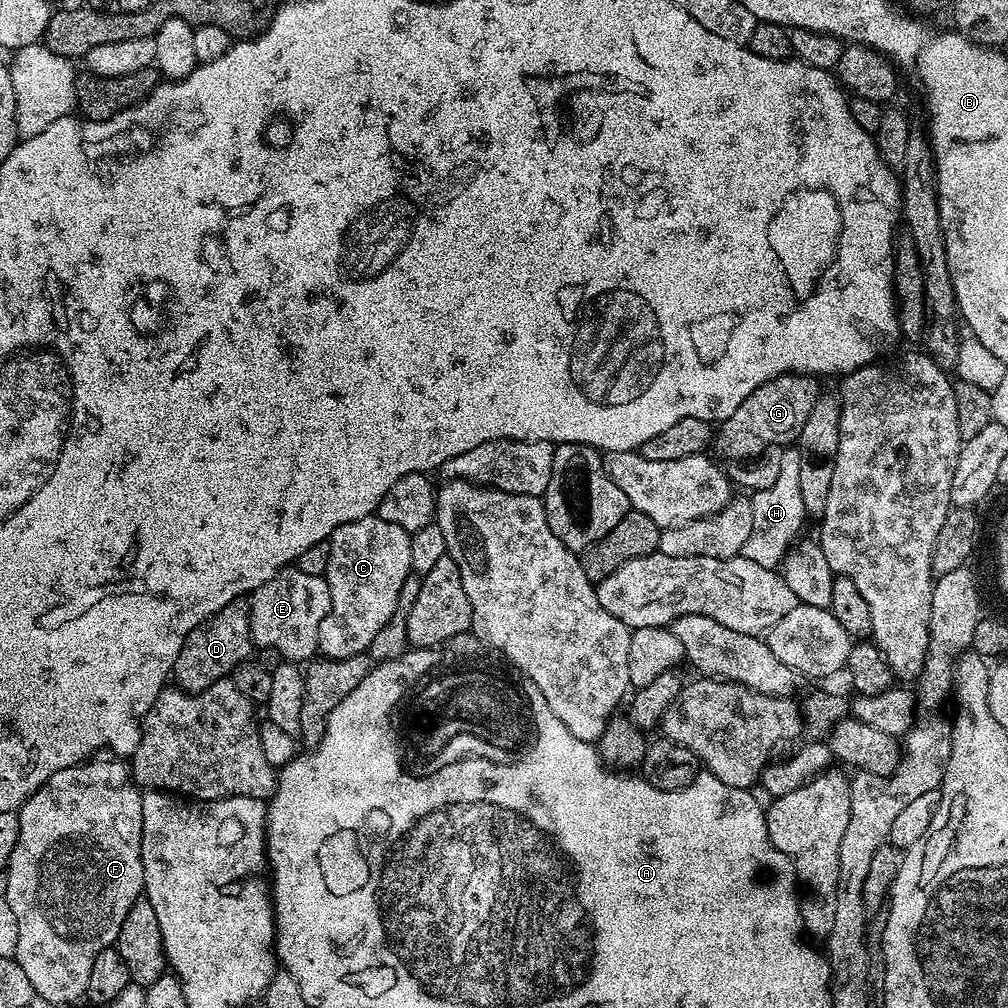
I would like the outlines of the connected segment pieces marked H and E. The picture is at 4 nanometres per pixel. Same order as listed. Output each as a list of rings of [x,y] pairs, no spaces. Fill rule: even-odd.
[[[785,447],[778,482],[774,482],[770,490],[751,493],[750,499],[754,506],[754,530],[750,530],[750,538],[746,538],[746,546],[742,554],[750,558],[750,562],[758,562],[758,566],[779,569],[797,539],[796,534],[803,526],[804,520],[806,521],[806,513],[802,506],[802,489],[798,482],[799,461],[799,447]],[[792,539],[794,539],[793,544]]]
[[[289,566],[270,582],[258,586],[248,600],[250,634],[256,648],[274,646],[288,662],[308,662],[318,652],[318,630],[330,610],[330,586],[323,576],[302,574]]]

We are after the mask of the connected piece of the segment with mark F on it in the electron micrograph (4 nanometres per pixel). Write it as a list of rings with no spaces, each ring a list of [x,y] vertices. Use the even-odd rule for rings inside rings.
[[[107,758],[85,762],[66,770],[58,770],[36,791],[31,798],[18,809],[18,842],[14,842],[14,850],[8,859],[8,867],[2,879],[6,882],[6,902],[10,902],[10,910],[14,914],[14,922],[18,922],[18,946],[14,959],[22,970],[26,970],[26,978],[30,978],[30,986],[46,998],[53,1006],[72,1004],[84,1000],[86,981],[90,979],[90,969],[94,966],[94,958],[102,954],[102,950],[113,947],[118,938],[118,930],[122,930],[130,906],[141,899],[144,890],[144,871],[142,870],[142,792],[138,787],[129,765],[120,758]]]

